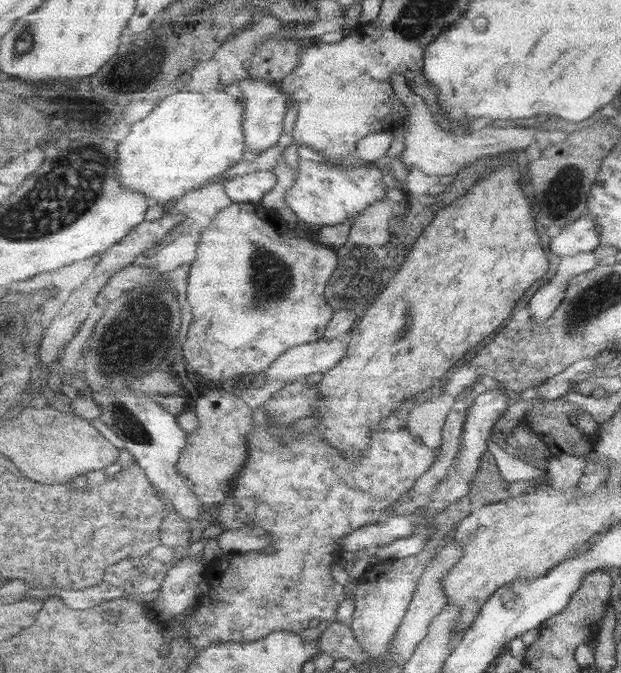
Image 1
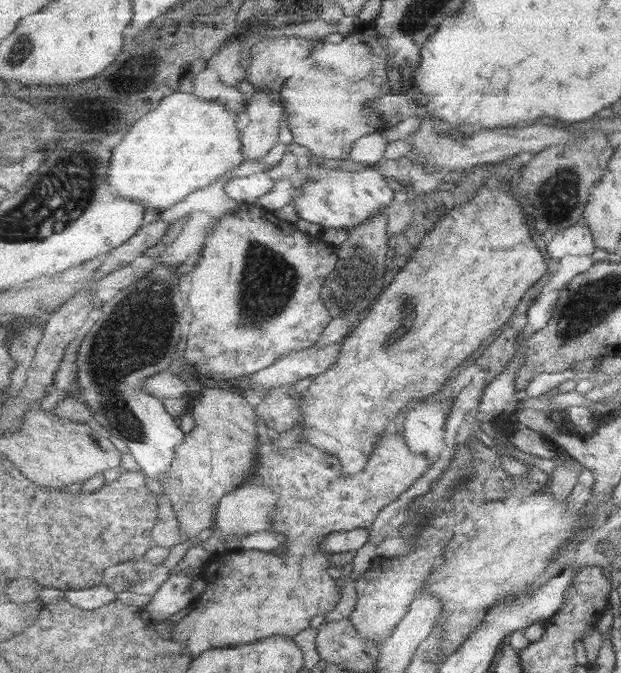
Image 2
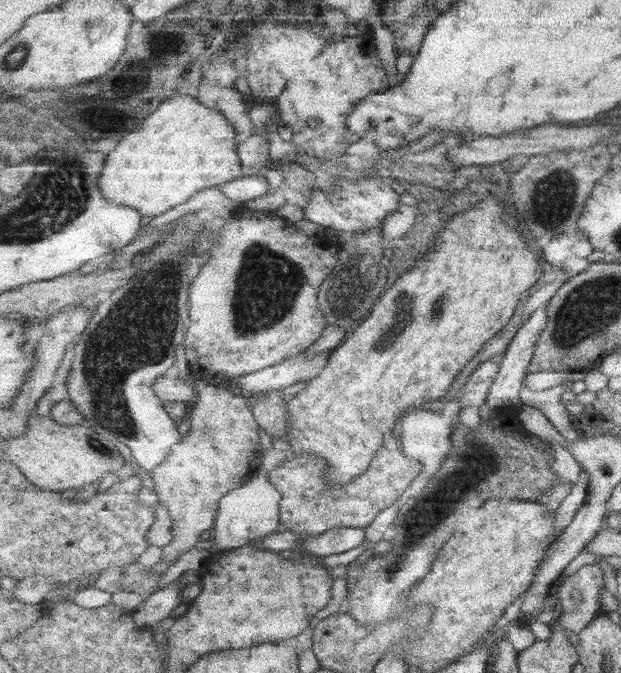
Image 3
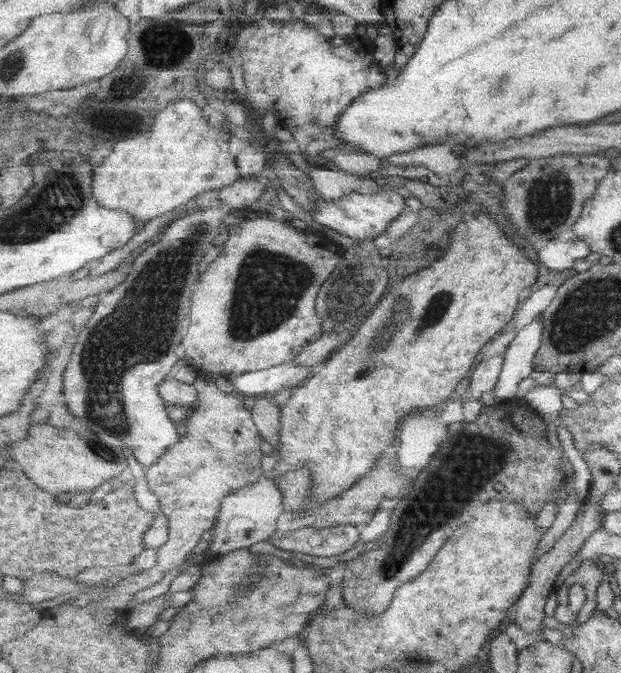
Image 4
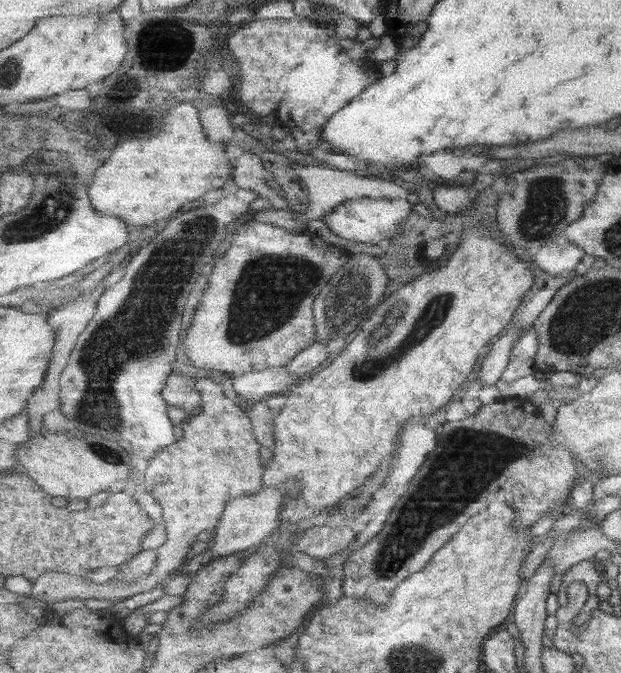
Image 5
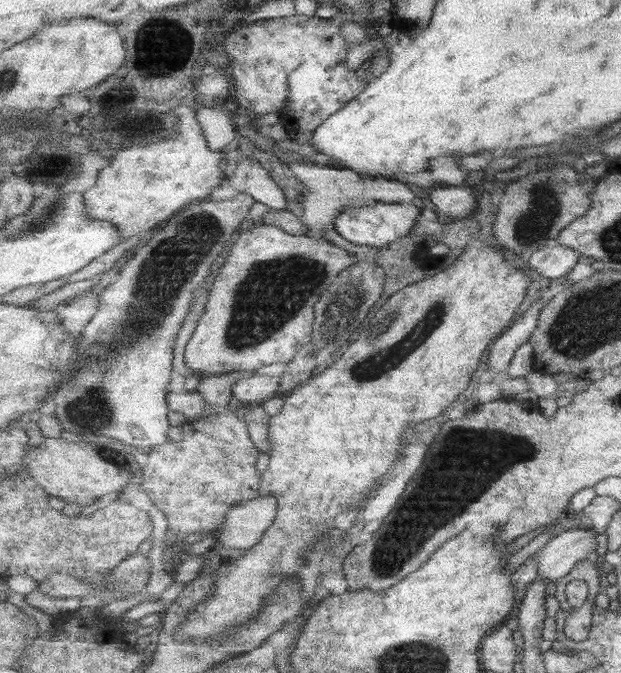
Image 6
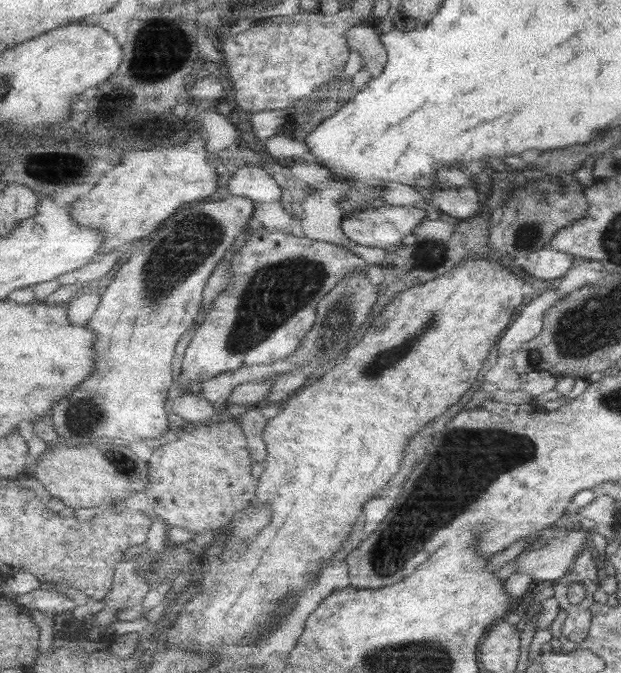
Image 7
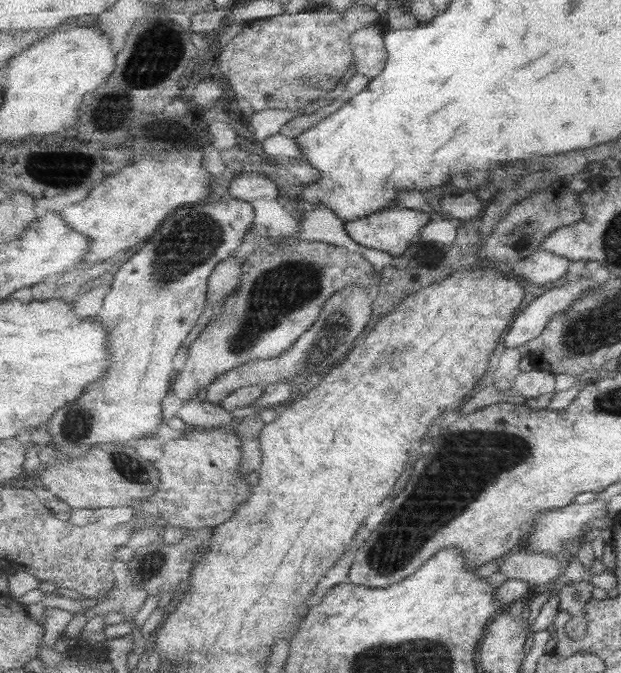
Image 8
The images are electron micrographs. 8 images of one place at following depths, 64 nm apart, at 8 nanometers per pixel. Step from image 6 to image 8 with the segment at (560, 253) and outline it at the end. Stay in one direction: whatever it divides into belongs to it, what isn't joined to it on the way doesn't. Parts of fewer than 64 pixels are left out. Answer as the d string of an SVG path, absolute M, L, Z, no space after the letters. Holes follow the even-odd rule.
M541 248L527 259L513 264L514 272L523 282L538 285L553 283L559 285L566 279L572 261L566 256Z

